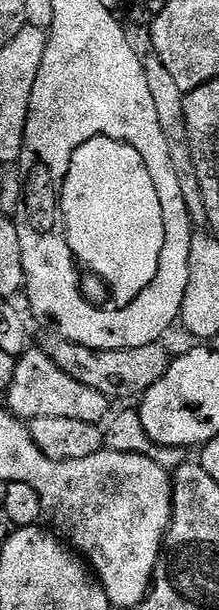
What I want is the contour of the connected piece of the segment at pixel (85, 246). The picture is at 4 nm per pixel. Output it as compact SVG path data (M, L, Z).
M95 133L94 136L87 137L84 141L78 142L78 145L75 145L74 149L71 149L70 158L66 163L66 169L62 173L61 179L56 178L53 180L53 183L55 185L68 183L66 185L66 195L64 195L64 205L66 207L59 208L59 220L62 221L63 232L68 231L67 239L73 243L72 248L76 259L84 259L86 265L88 265L88 269L94 271L94 273L98 273L108 283L108 299L112 299L112 313L125 313L126 309L134 304L134 301L138 301L138 298L142 297L142 294L146 293L147 289L150 289L155 281L158 281L159 270L162 269L162 253L167 245L166 220L165 214L162 212L162 199L159 197L157 182L154 181L150 165L146 163L141 150L138 149L138 146L131 145L130 143L110 143L110 141L112 139L100 137L100 133Z

